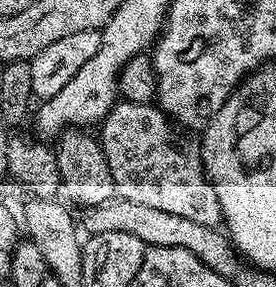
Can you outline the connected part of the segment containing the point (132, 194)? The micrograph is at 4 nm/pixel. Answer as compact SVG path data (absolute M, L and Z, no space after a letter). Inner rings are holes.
M116 102L115 108L102 121L101 142L109 173L113 177L115 194L125 201L149 205L149 209L165 209L177 217L189 217L200 225L219 227L223 211L215 196L215 186L203 170L198 154L186 151L174 143L173 123L151 103Z

